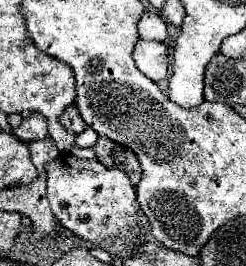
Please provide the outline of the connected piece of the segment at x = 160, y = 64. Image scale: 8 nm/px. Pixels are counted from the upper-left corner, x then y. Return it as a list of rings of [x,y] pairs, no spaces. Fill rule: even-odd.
[[[139,39],[133,51],[133,61],[137,69],[141,69],[151,81],[159,83],[169,73],[169,59],[167,59],[167,45],[161,41],[143,41]]]

